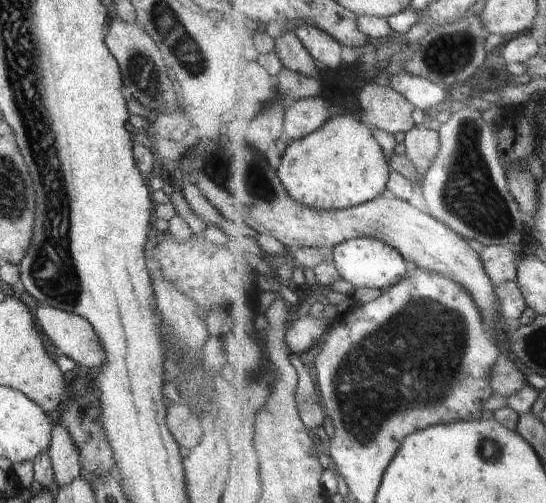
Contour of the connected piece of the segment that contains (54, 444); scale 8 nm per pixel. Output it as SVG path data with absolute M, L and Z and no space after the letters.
M53 417L53 428L48 456L52 460L55 487L68 486L74 478L82 474L80 466L80 452L72 442L68 430Z

